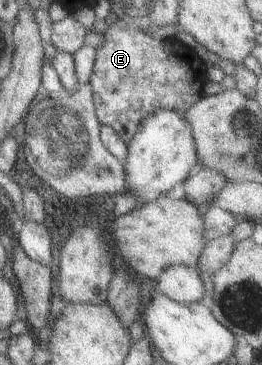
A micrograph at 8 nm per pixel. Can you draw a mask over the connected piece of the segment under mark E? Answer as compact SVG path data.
M115 20L102 34L101 45L94 49L91 59L92 72L89 85L97 119L101 125L109 126L126 144L131 141L140 121L158 109L186 110L203 96L203 86L207 85L204 71L205 60L199 59L193 48L174 38L158 40L148 37L144 30L123 20Z

